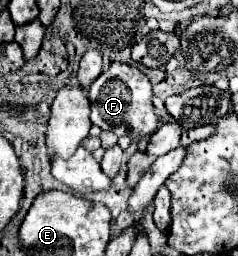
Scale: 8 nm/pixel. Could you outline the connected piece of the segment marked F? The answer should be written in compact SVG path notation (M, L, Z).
M112 62L108 70L104 70L88 88L88 98L92 106L90 120L106 132L114 132L116 136L130 136L132 140L140 140L144 136L154 134L158 130L158 116L152 104L152 84L136 66Z

